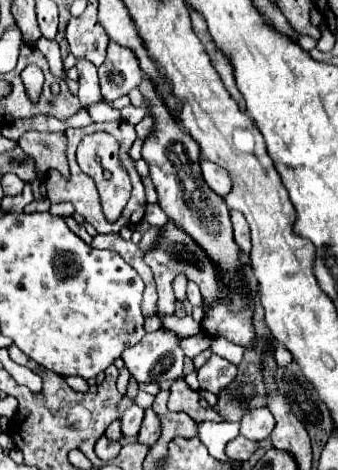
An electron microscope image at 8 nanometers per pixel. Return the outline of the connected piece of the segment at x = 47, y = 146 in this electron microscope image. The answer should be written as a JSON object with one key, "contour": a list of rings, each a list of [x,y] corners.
{"contour":[[[39,131],[23,133],[23,151],[35,159],[37,171],[47,173],[55,167],[65,179],[71,177],[66,157],[67,138],[64,133],[51,134]]]}

